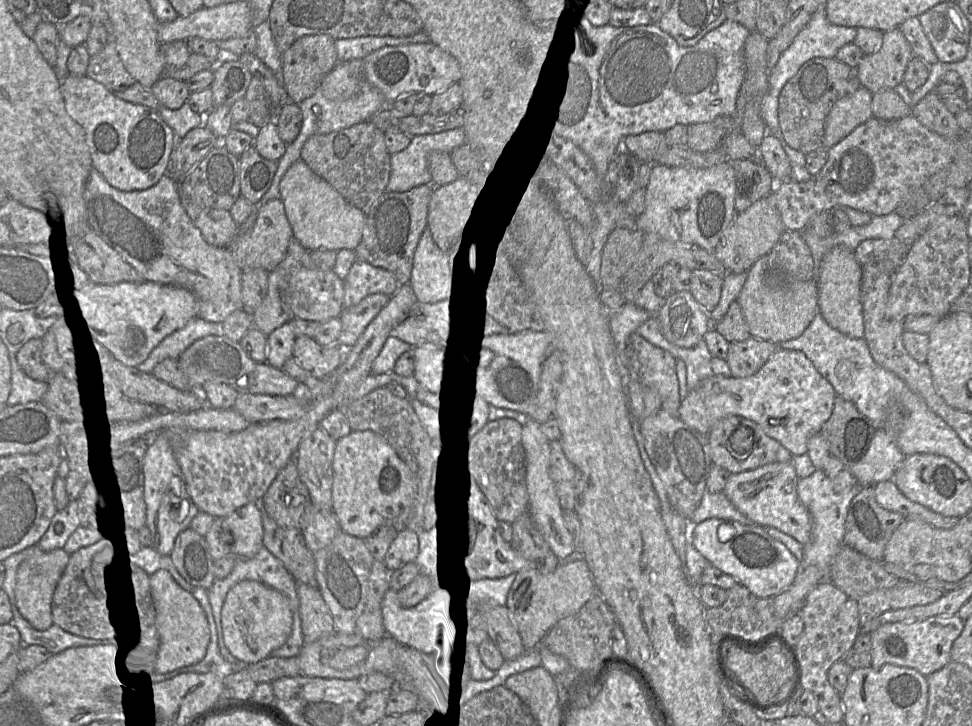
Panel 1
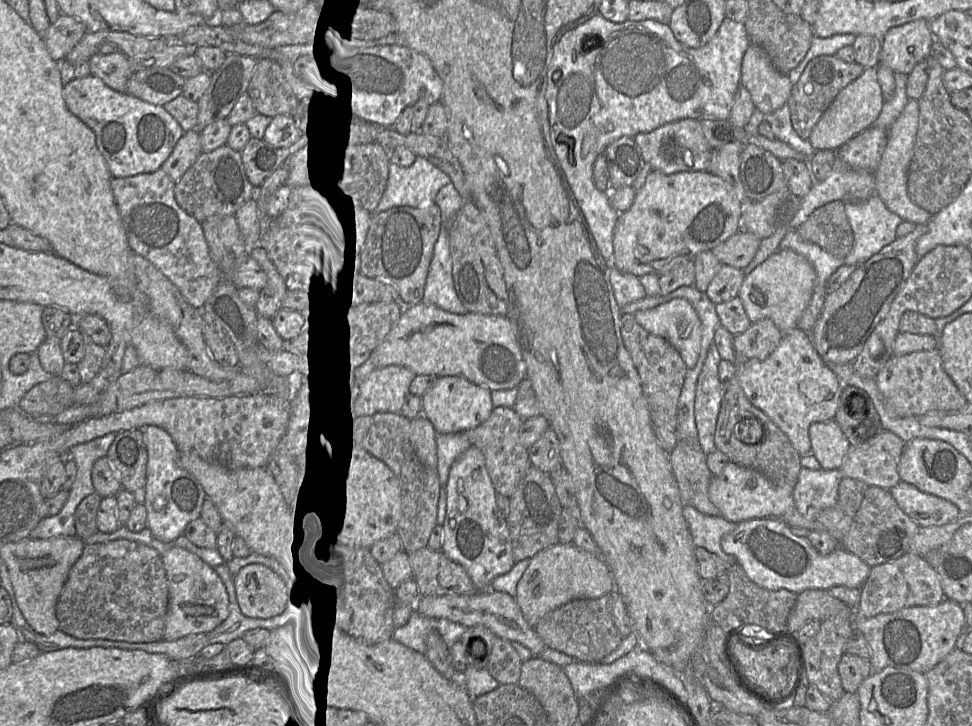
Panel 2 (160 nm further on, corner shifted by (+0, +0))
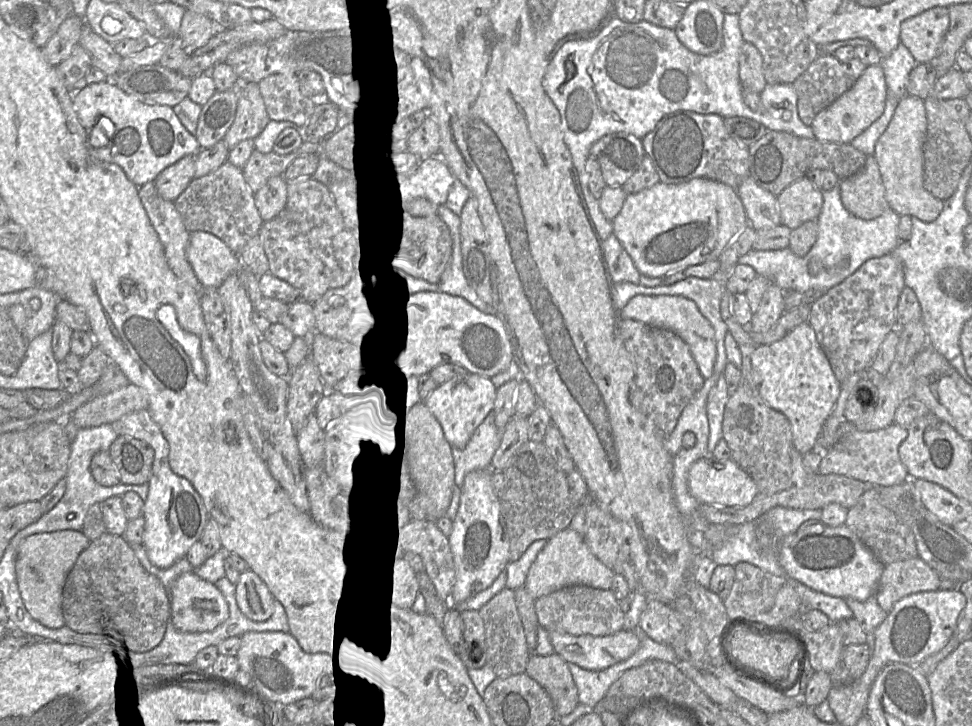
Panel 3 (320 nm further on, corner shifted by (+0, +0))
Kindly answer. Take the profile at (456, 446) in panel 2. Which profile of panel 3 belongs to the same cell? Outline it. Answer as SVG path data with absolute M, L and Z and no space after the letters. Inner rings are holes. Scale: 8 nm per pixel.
M491 412L478 426L464 448L451 447L455 466L455 484L450 508L445 514L448 518L452 518L458 511L465 476L472 471L491 468L492 458L500 446L501 439L502 431L497 429L494 414Z

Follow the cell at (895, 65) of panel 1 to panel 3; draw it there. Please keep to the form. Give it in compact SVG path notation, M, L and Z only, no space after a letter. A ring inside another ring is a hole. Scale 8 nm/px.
M933 7L904 20L900 27L900 43L919 63L930 62L949 28L949 8Z

